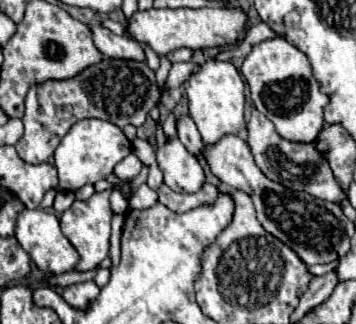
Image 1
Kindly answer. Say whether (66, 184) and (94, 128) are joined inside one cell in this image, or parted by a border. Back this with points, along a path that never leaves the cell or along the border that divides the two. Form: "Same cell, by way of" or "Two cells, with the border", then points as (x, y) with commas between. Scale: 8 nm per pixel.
Same cell, by way of (76, 137), (85, 132)

